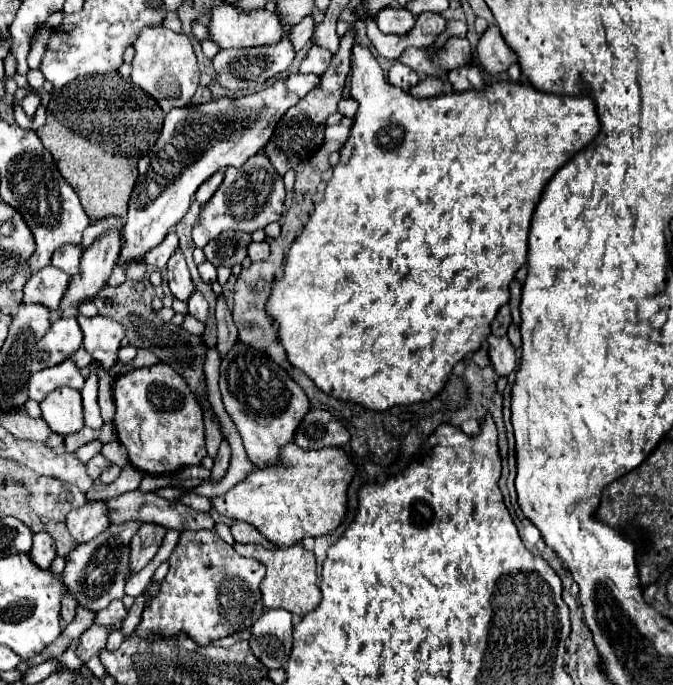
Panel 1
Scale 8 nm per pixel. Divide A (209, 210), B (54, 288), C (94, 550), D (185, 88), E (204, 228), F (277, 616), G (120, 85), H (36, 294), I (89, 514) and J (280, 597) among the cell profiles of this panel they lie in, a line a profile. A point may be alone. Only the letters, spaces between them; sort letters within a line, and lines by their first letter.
A E
B H
C
D
F
G
I
J

